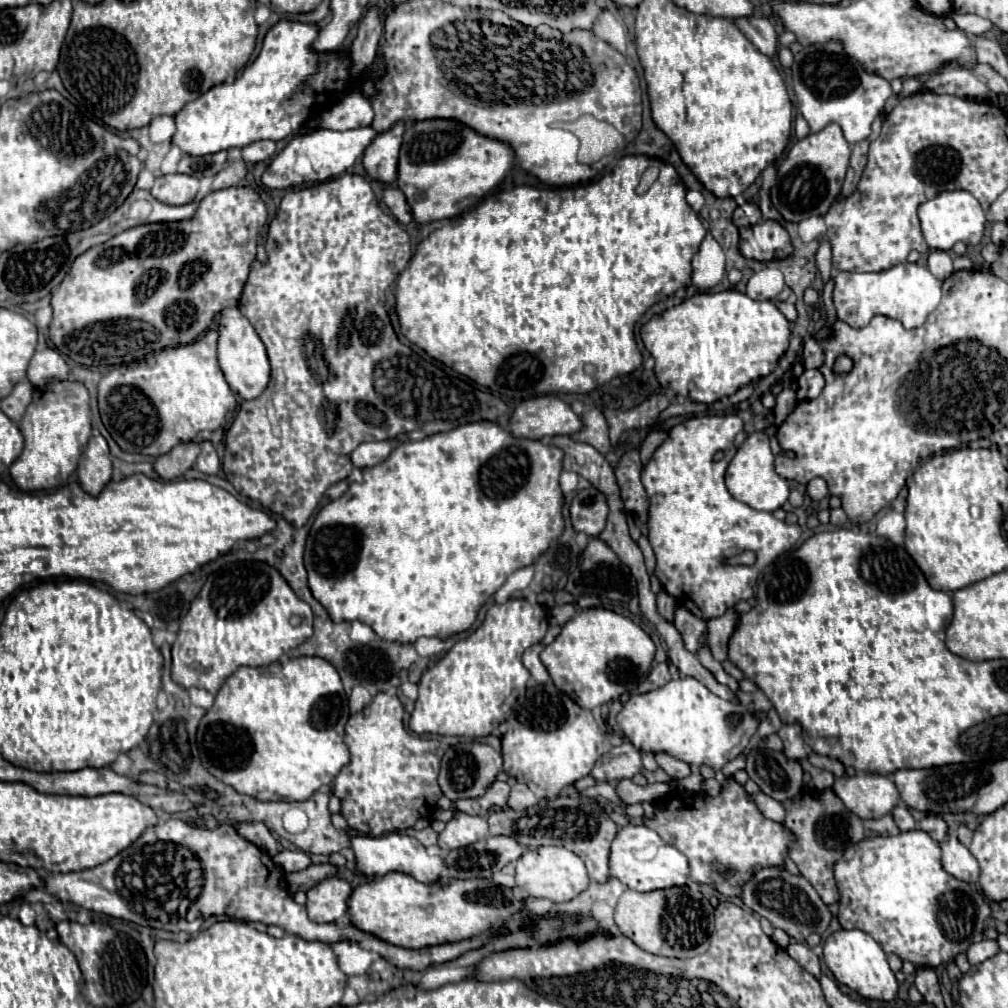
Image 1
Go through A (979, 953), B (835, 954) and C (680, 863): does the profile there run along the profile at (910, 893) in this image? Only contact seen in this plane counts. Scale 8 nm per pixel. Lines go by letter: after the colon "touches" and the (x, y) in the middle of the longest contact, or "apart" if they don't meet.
A: touches (974, 942)
B: touches (870, 936)
C: apart

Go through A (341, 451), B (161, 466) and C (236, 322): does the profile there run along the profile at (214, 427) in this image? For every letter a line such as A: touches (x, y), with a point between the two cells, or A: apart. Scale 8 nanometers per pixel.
A: touches (230, 423)
B: touches (177, 444)
C: touches (222, 370)

